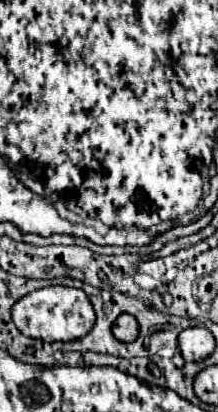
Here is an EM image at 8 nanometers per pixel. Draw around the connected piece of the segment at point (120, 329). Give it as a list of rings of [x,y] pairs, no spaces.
[[[121,314],[113,324],[113,334],[121,342],[133,342],[139,336],[139,324],[131,314]]]

